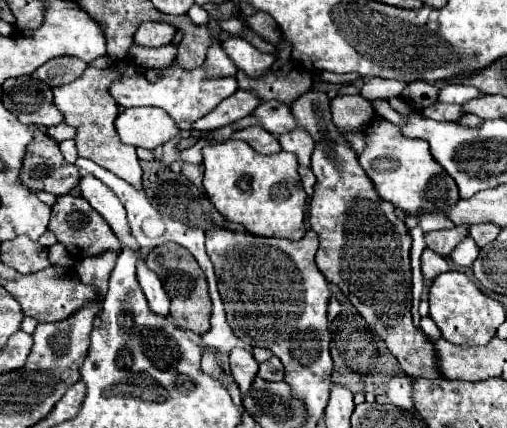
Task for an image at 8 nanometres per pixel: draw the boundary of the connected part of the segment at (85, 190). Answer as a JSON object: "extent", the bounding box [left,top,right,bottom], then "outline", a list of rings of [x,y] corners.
{"extent":[79,174,139,250],"outline":[[[91,174],[81,176],[79,190],[81,190],[81,196],[107,220],[107,224],[117,234],[117,238],[121,242],[125,242],[127,248],[139,250],[135,238],[129,232],[123,204],[117,200],[117,196],[107,186],[103,186],[99,180],[95,180]]]}

